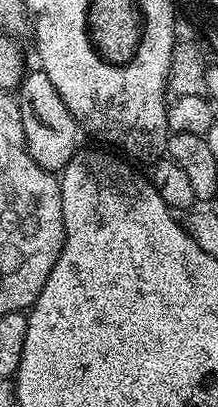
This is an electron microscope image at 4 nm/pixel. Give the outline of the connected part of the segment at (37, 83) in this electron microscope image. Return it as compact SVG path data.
M40 69L30 70L26 74L19 95L23 100L20 104L21 127L25 131L25 146L29 148L31 157L45 171L54 173L64 171L71 157L79 150L77 118L72 115L63 97L59 95L59 89L55 89L55 85L51 83L51 77L47 77L47 73Z

